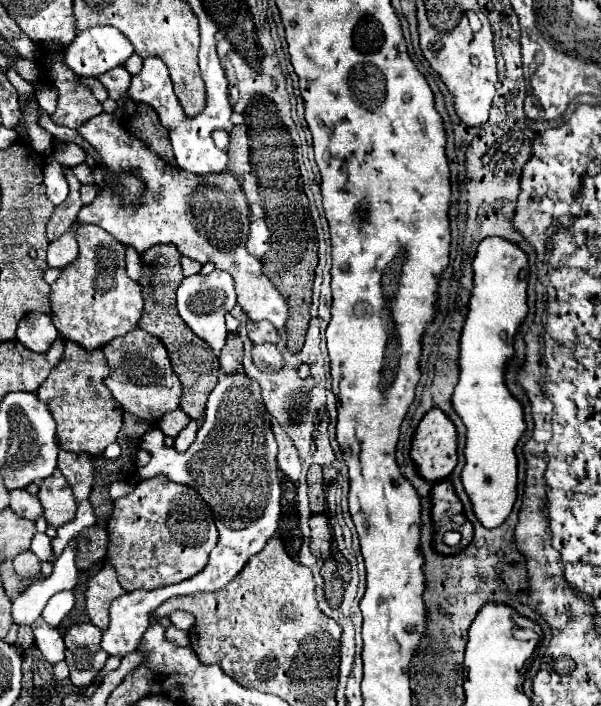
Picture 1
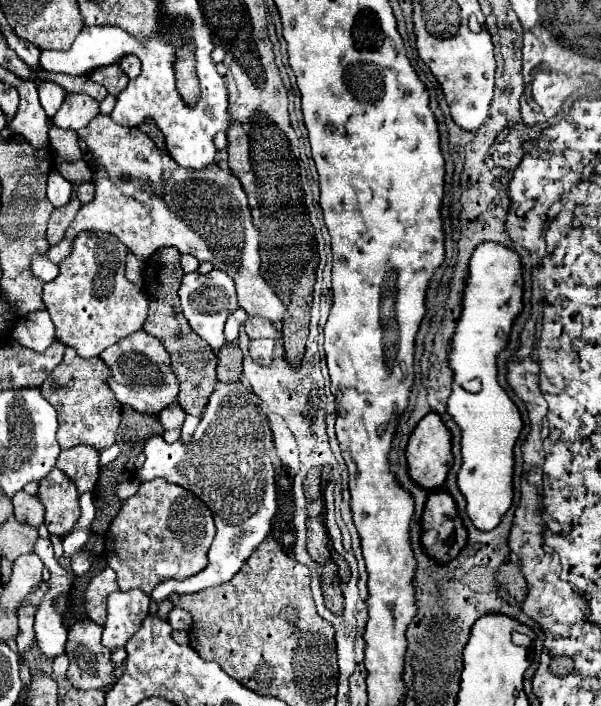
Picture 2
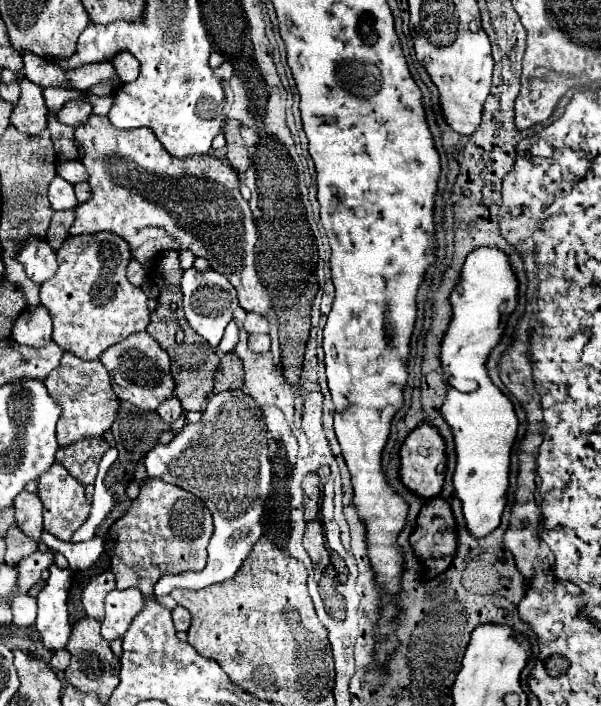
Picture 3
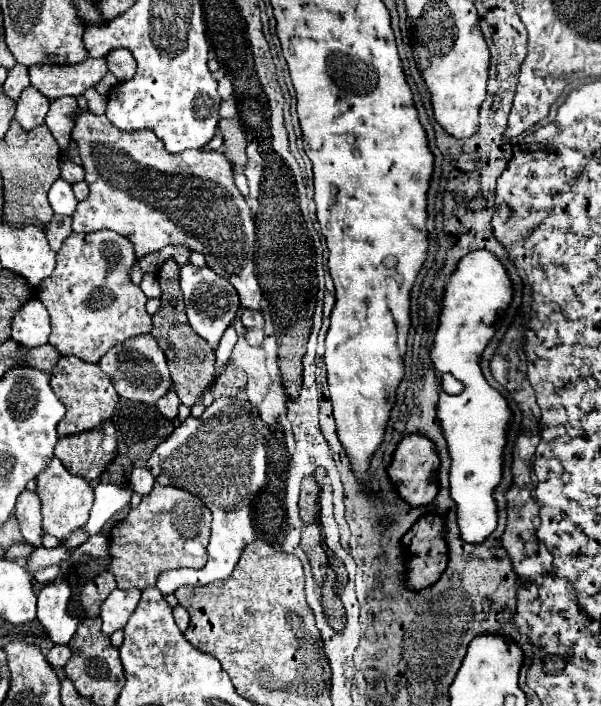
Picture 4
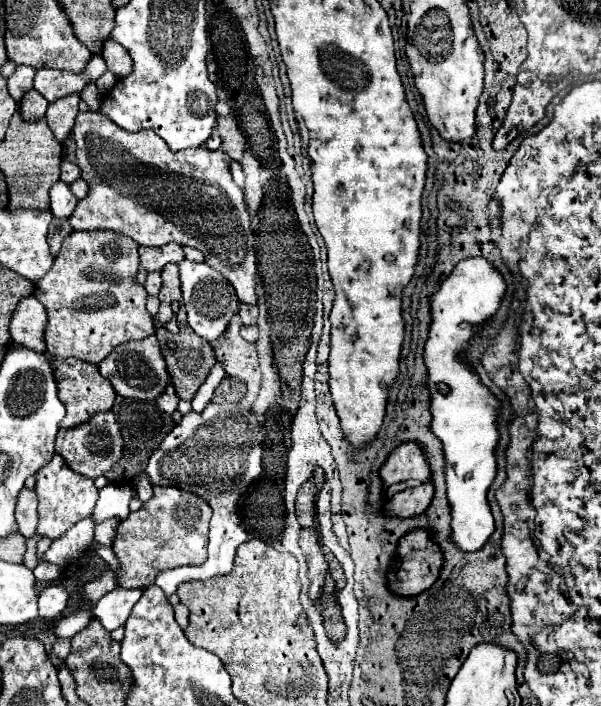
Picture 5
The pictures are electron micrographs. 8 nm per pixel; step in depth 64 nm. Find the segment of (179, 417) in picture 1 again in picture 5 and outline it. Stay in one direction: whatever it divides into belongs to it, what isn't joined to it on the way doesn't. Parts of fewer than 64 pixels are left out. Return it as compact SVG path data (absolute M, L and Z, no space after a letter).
M168 384L168 386L164 388L164 392L156 398L156 402L158 402L158 406L160 406L166 414L174 414L174 410L176 410L176 406L178 406L178 396L176 396L176 392L174 392L174 386Z

